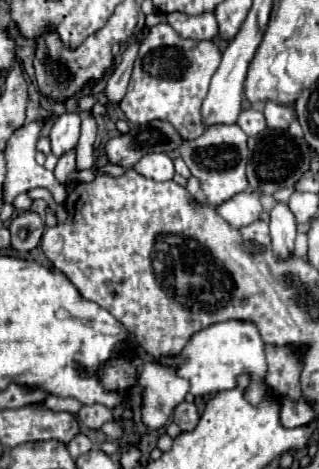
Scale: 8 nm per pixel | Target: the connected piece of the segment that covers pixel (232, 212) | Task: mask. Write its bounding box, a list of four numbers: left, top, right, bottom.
[217,191,261,227]

